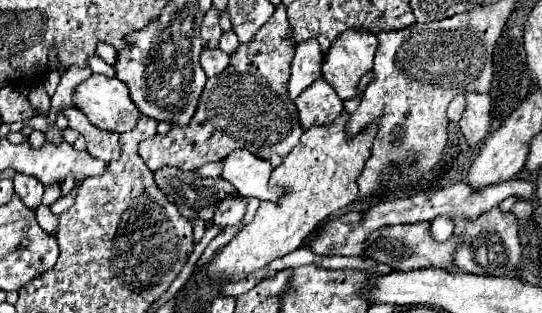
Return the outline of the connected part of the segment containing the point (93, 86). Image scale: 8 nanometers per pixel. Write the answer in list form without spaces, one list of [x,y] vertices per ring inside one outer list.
[[[91,74],[87,80],[83,80],[75,90],[75,106],[89,118],[89,122],[103,130],[113,132],[127,132],[135,128],[139,110],[135,104],[131,104],[131,98],[127,96],[127,86],[117,78],[107,78],[101,74]]]

